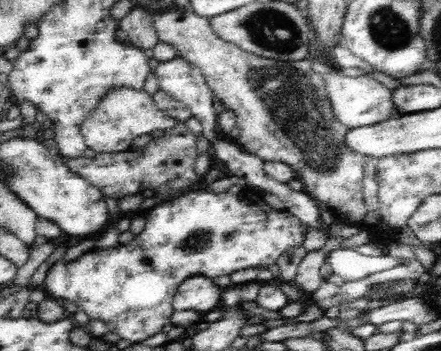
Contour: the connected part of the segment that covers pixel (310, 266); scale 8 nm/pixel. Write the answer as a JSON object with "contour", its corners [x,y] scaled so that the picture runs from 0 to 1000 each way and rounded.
{"contour":[[[751,675],[739,684],[730,707],[696,715],[694,729],[685,735],[662,809],[685,829],[687,855],[701,858],[705,838],[730,809],[732,789],[726,781],[726,764],[737,749],[737,726],[753,712],[769,709],[773,692],[773,675]]]}

